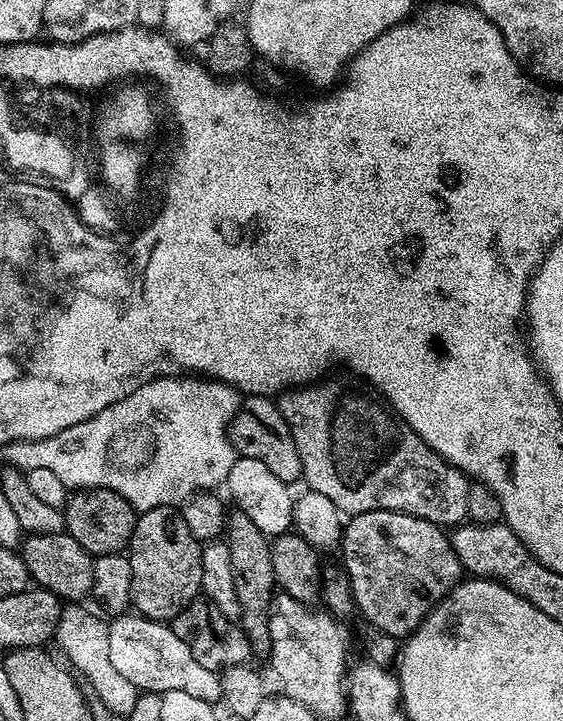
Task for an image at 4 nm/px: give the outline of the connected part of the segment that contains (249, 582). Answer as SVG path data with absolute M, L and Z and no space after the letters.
M232 510L229 511L226 516L226 543L228 545L228 549L230 550L230 571L232 577L234 578L234 590L238 590L238 606L240 607L240 618L238 623L240 627L243 628L244 633L246 634L246 638L248 639L248 641L250 642L250 646L252 647L253 653L271 653L272 639L270 638L270 626L268 625L268 611L270 610L270 606L272 605L272 597L277 591L278 585L276 583L276 579L274 578L274 562L270 562L270 550L272 549L272 546L269 537L264 536L262 534L262 530L258 530L258 526L254 526L254 522L250 522L250 518L246 518L246 514L242 514L241 512Z

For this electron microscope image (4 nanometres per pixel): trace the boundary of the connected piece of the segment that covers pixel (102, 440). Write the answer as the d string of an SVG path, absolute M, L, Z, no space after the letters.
M195 374L160 376L157 380L151 380L138 386L138 390L134 390L134 394L106 406L106 410L94 414L94 418L90 418L86 422L78 422L78 426L70 426L66 430L46 438L42 442L42 448L48 455L46 467L54 470L54 474L58 474L58 478L62 478L62 482L69 490L105 488L106 490L114 490L114 494L122 494L122 498L126 498L126 502L130 502L130 506L135 508L137 513L145 512L151 508L171 508L183 505L184 501L190 499L194 493L219 489L219 484L221 487L227 481L230 466L234 466L234 462L238 458L237 450L232 445L232 439L228 436L228 425L232 423L234 414L240 408L241 399L241 393L231 384L226 384L222 380L201 378Z

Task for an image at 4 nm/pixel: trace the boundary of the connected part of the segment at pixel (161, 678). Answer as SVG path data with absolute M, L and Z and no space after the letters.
M120 614L116 621L108 624L110 634L110 663L140 692L155 692L163 694L170 690L182 690L194 698L202 698L209 702L221 699L220 678L211 672L174 634L174 630L167 623L158 620L148 620L139 614Z

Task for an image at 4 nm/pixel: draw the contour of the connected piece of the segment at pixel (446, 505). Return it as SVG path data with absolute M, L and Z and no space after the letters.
M321 378L311 384L293 386L279 397L282 418L292 428L298 458L302 458L302 480L311 491L330 498L338 512L357 516L374 510L390 510L422 518L431 524L459 526L469 519L467 490L469 477L444 460L410 426L400 419L373 390L359 378L328 380Z

